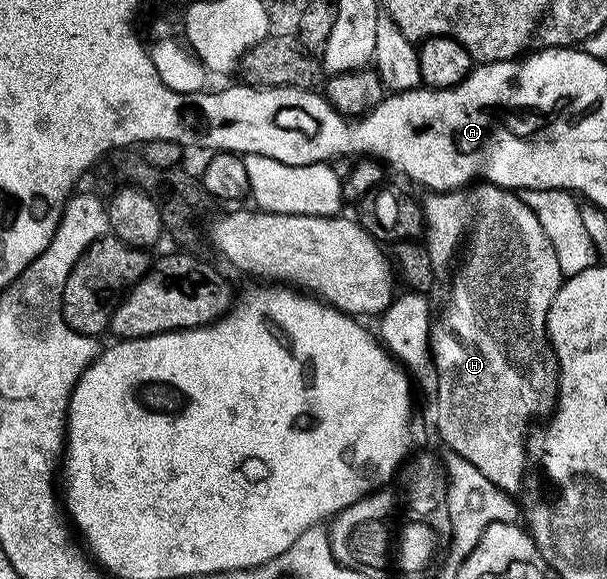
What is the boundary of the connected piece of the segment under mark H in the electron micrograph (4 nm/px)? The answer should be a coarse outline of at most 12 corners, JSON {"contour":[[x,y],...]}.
{"contour":[[518,194],[422,197],[435,428],[508,494],[565,277]]}

